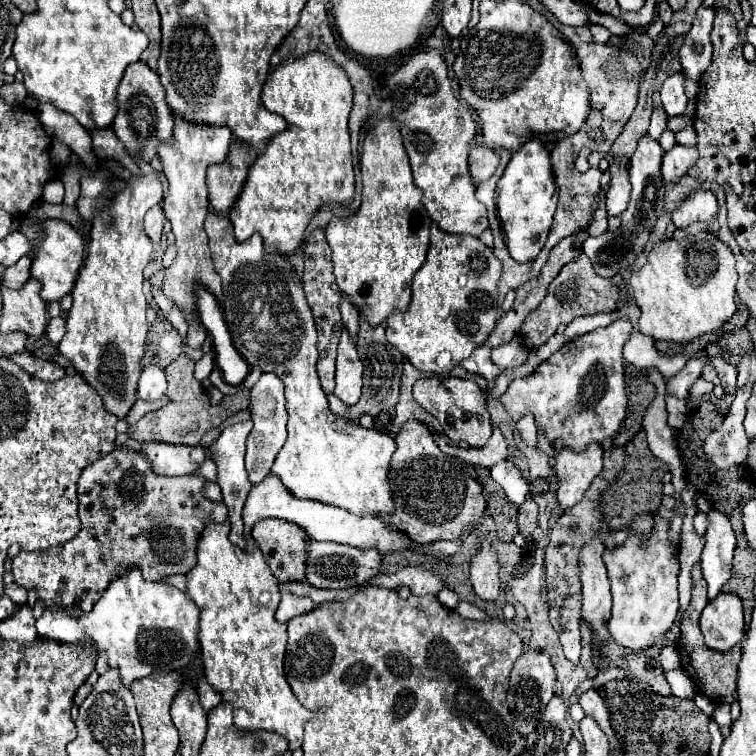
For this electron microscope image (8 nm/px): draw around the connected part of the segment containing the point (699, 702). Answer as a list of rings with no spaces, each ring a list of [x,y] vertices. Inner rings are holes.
[[[696,693],[694,697],[694,702],[697,707],[705,713],[707,716],[711,717],[715,710],[715,703],[711,701],[707,696],[702,693]]]

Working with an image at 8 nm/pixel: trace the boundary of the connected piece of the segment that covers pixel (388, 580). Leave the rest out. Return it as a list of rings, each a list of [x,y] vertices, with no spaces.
[[[405,567],[393,575],[381,573],[375,579],[371,579],[371,585],[381,585],[387,589],[397,589],[401,585],[407,585],[415,595],[427,595],[427,593],[435,595],[443,589],[441,577],[435,571],[423,567]]]

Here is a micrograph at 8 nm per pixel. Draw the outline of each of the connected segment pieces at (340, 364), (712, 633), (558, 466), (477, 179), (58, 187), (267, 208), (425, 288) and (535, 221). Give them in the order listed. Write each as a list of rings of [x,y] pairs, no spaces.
[[[343,331],[337,349],[337,373],[335,373],[335,395],[345,405],[355,405],[361,397],[361,375],[363,365],[359,361],[355,343],[347,331]]]
[[[721,593],[715,601],[709,601],[707,607],[701,613],[701,631],[703,631],[703,637],[705,637],[705,645],[709,649],[719,651],[719,653],[725,653],[725,651],[733,649],[745,635],[741,599],[733,593]]]
[[[591,443],[583,453],[559,449],[555,455],[555,471],[559,477],[557,501],[561,509],[571,509],[579,503],[591,481],[603,469],[603,447]]]
[[[475,143],[469,153],[469,175],[475,185],[487,181],[499,165],[499,155],[495,151],[487,151],[481,143]]]
[[[51,179],[51,183],[47,183],[47,187],[43,189],[43,201],[47,203],[63,203],[65,189],[61,179]]]
[[[309,53],[301,59],[291,59],[277,67],[265,81],[263,87],[263,105],[269,111],[279,113],[287,121],[287,129],[275,135],[265,153],[257,157],[253,167],[249,169],[249,177],[245,187],[231,209],[231,223],[235,227],[235,239],[241,243],[249,239],[253,233],[263,237],[263,247],[267,253],[291,255],[303,243],[303,233],[311,221],[311,217],[323,205],[349,205],[355,193],[353,181],[353,163],[351,163],[351,147],[349,147],[349,113],[353,103],[353,87],[349,77],[341,67],[331,63],[331,59],[323,53]]]
[[[431,223],[431,243],[425,265],[413,277],[413,301],[407,313],[393,313],[385,321],[387,341],[393,343],[415,369],[449,373],[479,347],[499,319],[497,283],[501,263],[495,253],[473,235],[447,235]]]
[[[531,139],[513,153],[501,179],[497,181],[497,213],[509,255],[519,261],[531,261],[545,245],[553,213],[557,207],[557,185],[553,179],[551,157],[543,141]]]

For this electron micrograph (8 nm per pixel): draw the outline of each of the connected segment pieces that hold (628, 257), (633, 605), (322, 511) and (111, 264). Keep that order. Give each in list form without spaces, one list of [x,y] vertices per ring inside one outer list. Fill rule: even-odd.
[[[647,135],[641,137],[635,155],[631,157],[631,167],[629,167],[629,179],[631,179],[631,201],[629,207],[621,213],[621,223],[615,231],[607,229],[603,235],[589,237],[583,243],[583,253],[591,259],[593,269],[601,277],[615,277],[621,271],[627,271],[633,267],[635,259],[645,251],[645,245],[655,229],[655,223],[659,215],[663,213],[663,179],[661,179],[661,157],[663,149],[657,141],[649,139]]]
[[[655,513],[655,525],[647,539],[629,535],[619,547],[605,549],[603,561],[611,581],[613,607],[607,629],[617,645],[625,649],[645,651],[659,645],[665,633],[673,627],[679,609],[677,575],[679,575],[679,549],[669,541],[669,521]]]
[[[267,475],[263,479],[263,483],[253,485],[253,489],[249,491],[249,499],[245,503],[245,529],[247,529],[247,535],[251,535],[251,529],[253,529],[253,525],[257,521],[267,519],[267,517],[281,517],[285,521],[293,521],[295,525],[305,529],[309,539],[335,541],[335,543],[351,545],[351,547],[357,547],[357,549],[375,547],[375,549],[381,551],[381,555],[399,553],[399,551],[419,547],[419,543],[415,543],[405,531],[395,529],[393,525],[385,523],[379,517],[357,517],[357,515],[347,513],[347,511],[343,511],[339,507],[333,507],[333,505],[307,501],[307,499],[297,499],[281,485],[281,481],[275,475]]]
[[[155,175],[131,177],[127,189],[115,195],[113,203],[91,227],[91,243],[85,265],[71,291],[73,307],[67,317],[67,333],[59,351],[101,395],[109,413],[123,419],[137,401],[137,381],[149,323],[143,295],[143,269],[151,259],[151,239],[143,233],[145,213],[163,201],[163,187]]]

